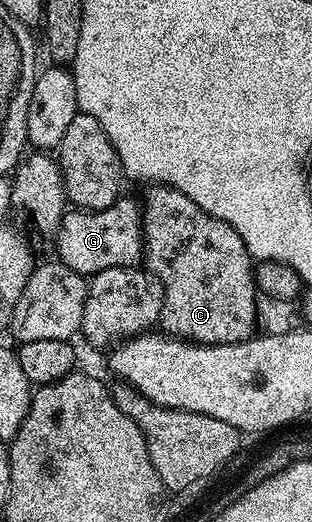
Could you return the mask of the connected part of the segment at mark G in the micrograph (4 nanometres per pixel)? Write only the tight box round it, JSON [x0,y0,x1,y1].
[54,195,144,275]

